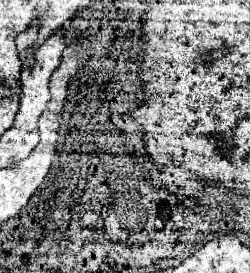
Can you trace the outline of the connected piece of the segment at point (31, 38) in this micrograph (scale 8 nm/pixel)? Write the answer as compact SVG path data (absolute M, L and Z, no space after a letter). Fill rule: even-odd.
M32 23L32 27L26 31L26 33L22 33L22 35L18 35L16 37L16 43L18 43L18 47L20 47L20 53L24 55L24 51L36 41L36 23Z

